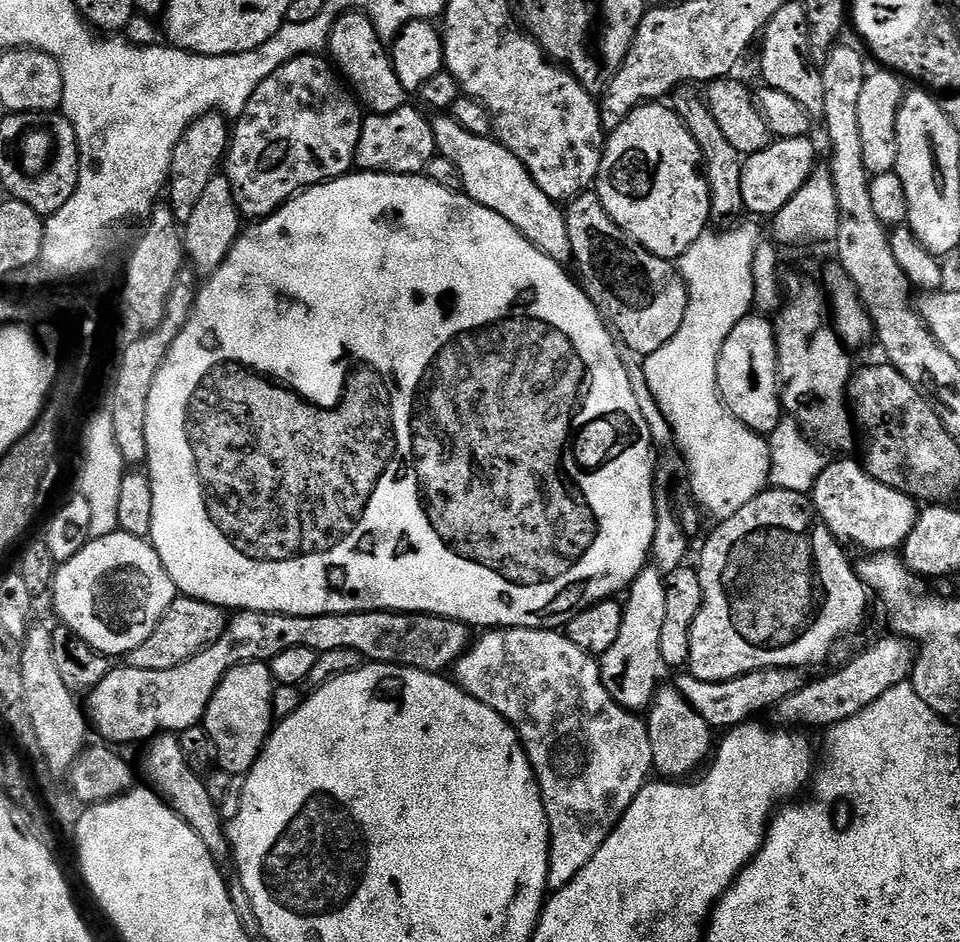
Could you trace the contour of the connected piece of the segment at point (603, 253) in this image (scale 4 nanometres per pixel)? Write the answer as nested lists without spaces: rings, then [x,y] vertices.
[[[595,191],[581,192],[567,205],[566,215],[572,260],[580,271],[579,281],[584,293],[596,303],[614,329],[619,343],[638,350],[645,358],[654,354],[654,350],[662,350],[662,346],[678,334],[678,326],[682,326],[682,318],[686,318],[688,288],[677,265],[621,238],[620,228],[610,214],[606,214]]]

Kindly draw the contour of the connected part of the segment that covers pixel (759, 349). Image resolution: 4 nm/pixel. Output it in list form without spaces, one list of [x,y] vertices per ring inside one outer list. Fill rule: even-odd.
[[[749,314],[734,330],[718,354],[718,390],[724,399],[724,405],[732,411],[750,430],[761,434],[774,431],[782,419],[780,407],[780,385],[776,383],[776,329],[771,319],[763,320],[757,314]]]

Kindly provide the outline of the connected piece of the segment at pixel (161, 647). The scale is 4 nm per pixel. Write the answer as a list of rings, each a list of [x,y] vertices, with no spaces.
[[[180,596],[168,607],[168,612],[154,630],[154,634],[150,634],[150,638],[146,638],[142,646],[128,652],[127,667],[138,670],[174,670],[174,666],[182,666],[182,662],[194,658],[194,654],[218,639],[228,627],[228,622],[225,609],[216,604]]]

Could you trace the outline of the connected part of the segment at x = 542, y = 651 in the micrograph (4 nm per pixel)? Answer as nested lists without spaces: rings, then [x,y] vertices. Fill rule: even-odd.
[[[497,628],[485,631],[481,636],[484,637],[477,644],[475,641],[468,651],[456,661],[454,679],[461,688],[466,689],[474,698],[478,698],[478,702],[486,702],[486,706],[498,710],[498,714],[502,714],[502,718],[510,721],[512,729],[520,736],[520,744],[528,756],[528,761],[532,763],[532,772],[536,776],[546,810],[548,837],[550,838],[548,886],[549,889],[555,890],[571,882],[578,874],[578,870],[582,870],[582,866],[586,866],[586,862],[590,862],[590,858],[594,858],[594,854],[598,854],[602,842],[606,842],[608,835],[615,830],[616,824],[626,814],[630,802],[634,802],[636,795],[644,789],[645,784],[649,783],[654,771],[647,726],[637,713],[627,712],[625,708],[618,706],[618,702],[614,702],[614,698],[610,698],[606,686],[602,686],[597,657],[589,656],[581,648],[574,646],[574,642],[570,642],[570,638],[563,631],[547,628]]]

